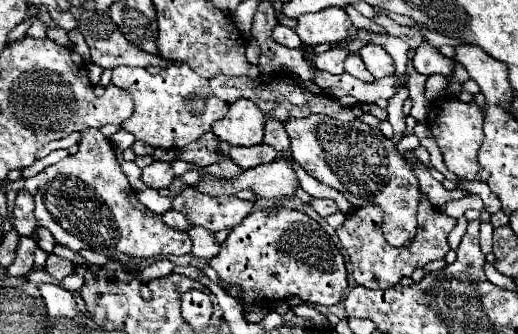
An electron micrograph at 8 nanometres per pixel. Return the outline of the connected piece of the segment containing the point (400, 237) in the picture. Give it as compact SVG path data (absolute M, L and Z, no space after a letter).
M322 114L290 120L286 132L292 142L292 158L312 178L342 192L354 208L376 206L384 212L382 234L390 246L404 246L416 234L416 206L420 202L418 178L398 154L390 138L364 122L340 122Z

